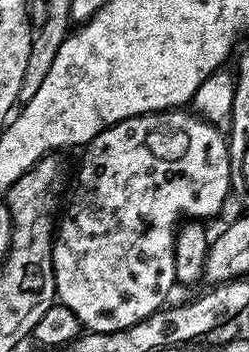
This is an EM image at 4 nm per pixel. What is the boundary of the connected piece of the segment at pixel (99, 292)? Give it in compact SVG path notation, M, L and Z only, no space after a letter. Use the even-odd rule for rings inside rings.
M180 108L121 120L88 142L82 154L71 203L66 203L54 232L55 297L90 333L117 332L162 310L170 299L171 289L177 286L173 272L175 231L184 220L208 220L222 211L233 190L231 148L220 127Z

